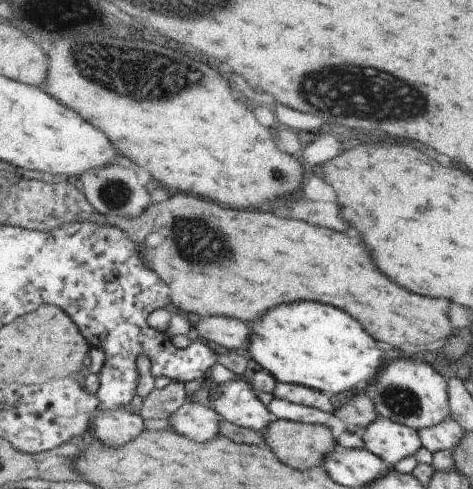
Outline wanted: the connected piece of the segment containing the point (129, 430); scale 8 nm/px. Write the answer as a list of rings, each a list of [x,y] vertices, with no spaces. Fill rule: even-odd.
[[[98,408],[91,432],[96,438],[103,440],[103,444],[119,448],[146,430],[143,419],[139,414],[133,414],[123,408],[117,410]]]

